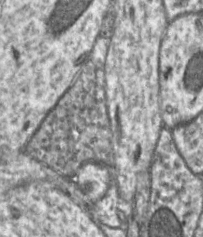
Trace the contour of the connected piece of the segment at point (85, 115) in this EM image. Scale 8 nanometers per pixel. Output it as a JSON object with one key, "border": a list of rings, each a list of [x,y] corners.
{"border":[[[87,60],[72,85],[46,115],[24,147],[24,151],[33,159],[65,177],[74,178],[77,170],[86,162],[101,163],[108,169],[113,169],[114,153],[103,69]]]}

